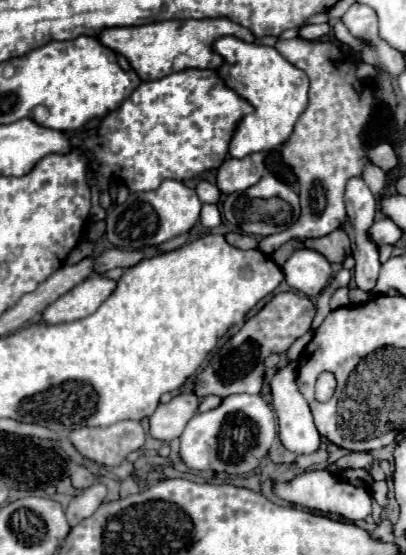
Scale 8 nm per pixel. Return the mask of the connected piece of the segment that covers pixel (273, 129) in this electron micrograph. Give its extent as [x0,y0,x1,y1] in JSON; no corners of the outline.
[212,37,308,159]

